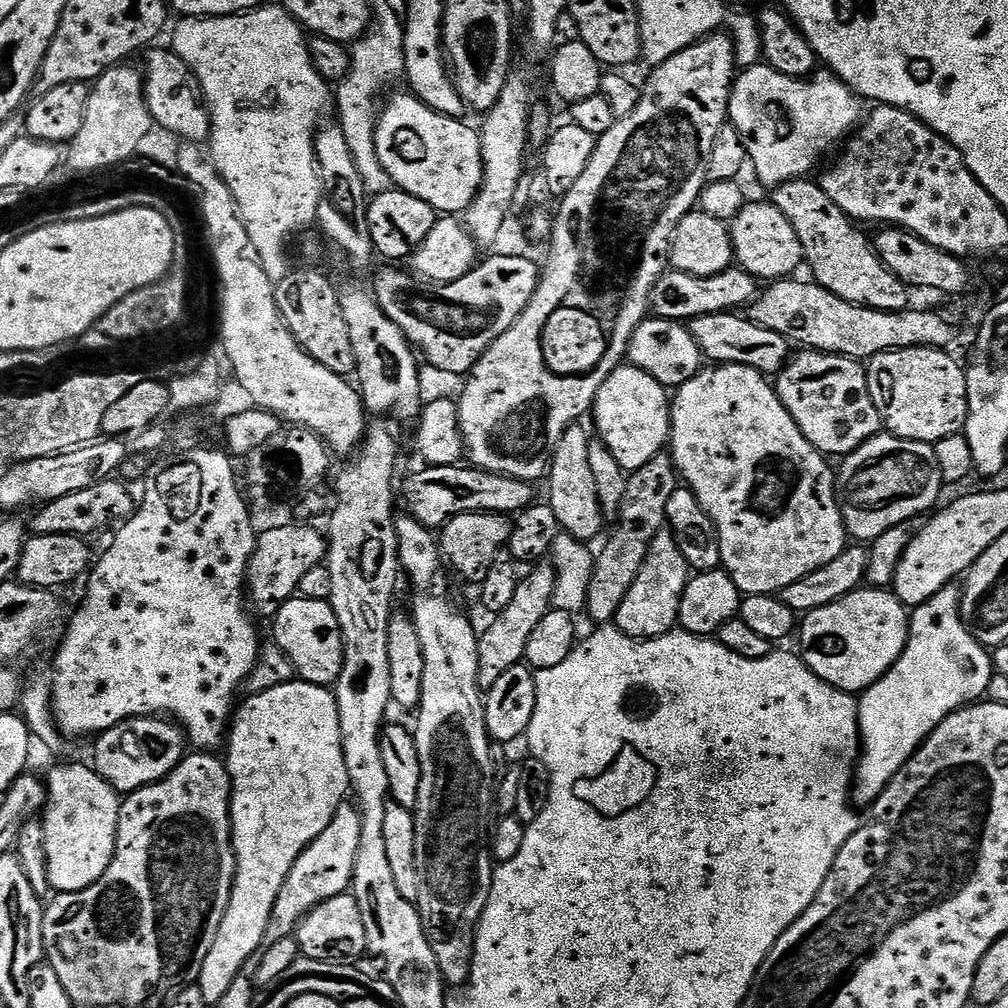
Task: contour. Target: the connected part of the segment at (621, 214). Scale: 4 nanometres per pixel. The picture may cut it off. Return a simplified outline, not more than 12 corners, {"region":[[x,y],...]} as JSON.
{"region":[[728,34],[655,65],[458,396],[543,481],[625,363],[728,120]]}

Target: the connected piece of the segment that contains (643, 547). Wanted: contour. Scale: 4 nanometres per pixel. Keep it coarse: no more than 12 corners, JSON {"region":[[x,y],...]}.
{"region":[[671,455],[629,475],[588,587],[593,625],[615,621],[678,487]]}

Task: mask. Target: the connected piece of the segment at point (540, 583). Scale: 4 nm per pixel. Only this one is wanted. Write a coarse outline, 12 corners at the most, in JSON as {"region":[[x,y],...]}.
{"region":[[556,571],[521,575],[506,610],[479,633],[487,690],[524,660],[530,634],[553,611]]}

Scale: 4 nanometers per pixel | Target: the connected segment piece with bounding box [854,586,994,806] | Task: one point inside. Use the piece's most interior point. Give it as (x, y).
(942, 668)

